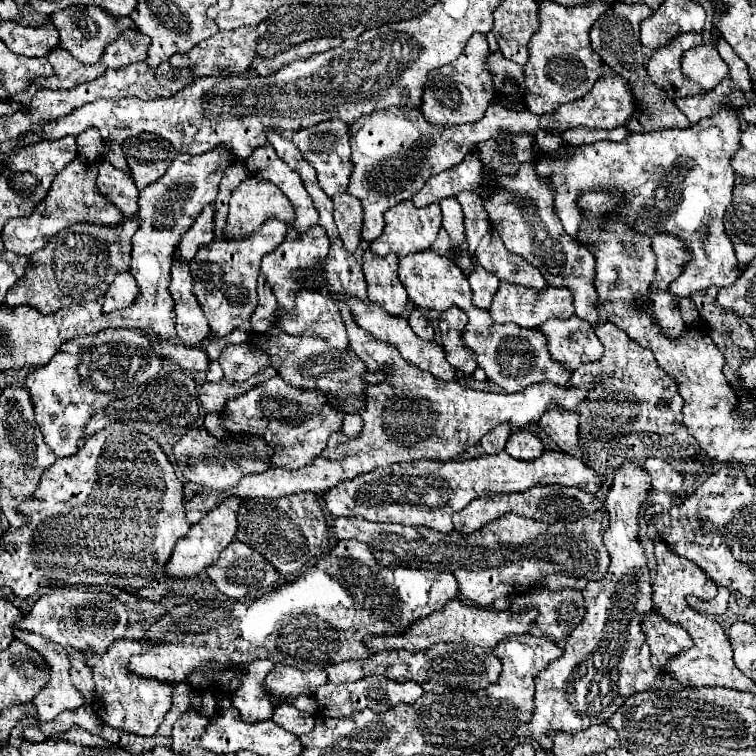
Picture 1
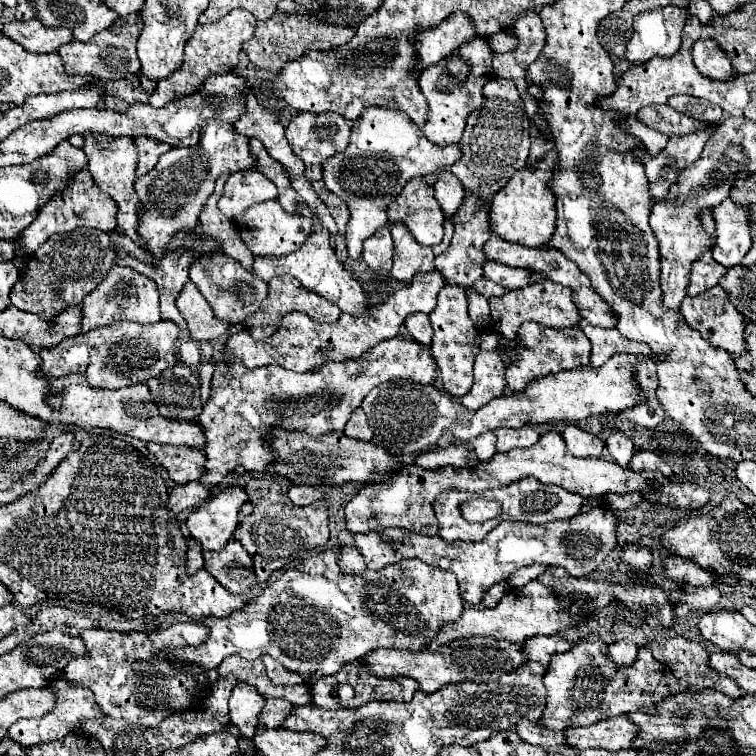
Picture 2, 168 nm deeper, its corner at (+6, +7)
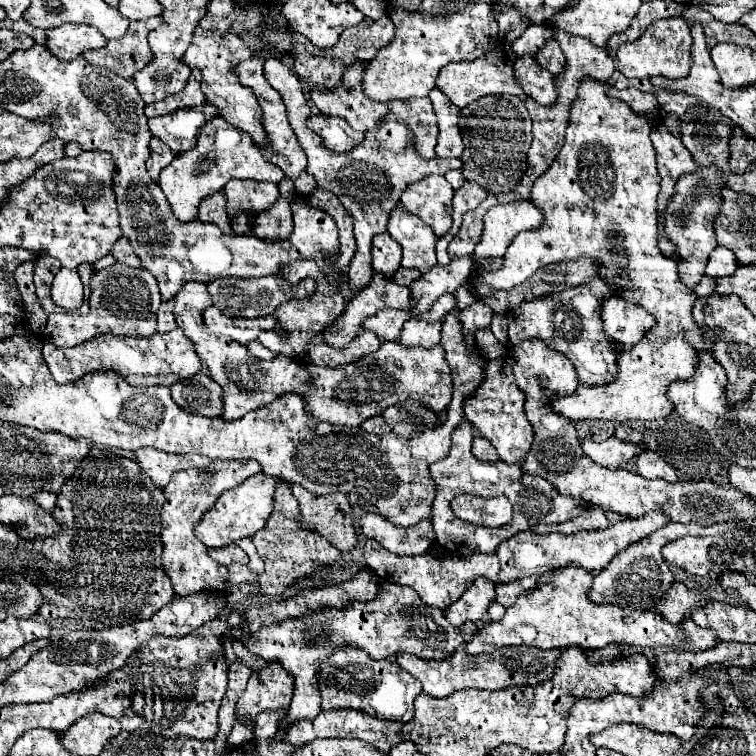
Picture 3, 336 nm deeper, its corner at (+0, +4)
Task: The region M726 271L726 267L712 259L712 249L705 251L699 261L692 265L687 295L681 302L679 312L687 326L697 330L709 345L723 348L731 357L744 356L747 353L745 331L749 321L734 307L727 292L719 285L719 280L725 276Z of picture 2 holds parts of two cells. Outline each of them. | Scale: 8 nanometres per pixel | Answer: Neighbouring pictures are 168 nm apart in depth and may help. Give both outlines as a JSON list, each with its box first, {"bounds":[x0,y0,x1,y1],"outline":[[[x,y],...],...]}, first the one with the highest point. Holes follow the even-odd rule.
[{"bounds":[687,249,727,297],"outline":[[[712,249],[705,251],[703,256],[692,265],[688,283],[687,295],[695,297],[719,285],[719,280],[725,276],[727,268],[712,259]]]},{"bounds":[679,285,749,357],"outline":[[[720,285],[695,297],[686,295],[681,302],[679,312],[684,317],[687,326],[697,330],[702,339],[709,342],[709,345],[723,348],[731,357],[744,356],[747,353],[745,331],[749,321],[734,307],[734,303],[731,302],[727,292]]]}]

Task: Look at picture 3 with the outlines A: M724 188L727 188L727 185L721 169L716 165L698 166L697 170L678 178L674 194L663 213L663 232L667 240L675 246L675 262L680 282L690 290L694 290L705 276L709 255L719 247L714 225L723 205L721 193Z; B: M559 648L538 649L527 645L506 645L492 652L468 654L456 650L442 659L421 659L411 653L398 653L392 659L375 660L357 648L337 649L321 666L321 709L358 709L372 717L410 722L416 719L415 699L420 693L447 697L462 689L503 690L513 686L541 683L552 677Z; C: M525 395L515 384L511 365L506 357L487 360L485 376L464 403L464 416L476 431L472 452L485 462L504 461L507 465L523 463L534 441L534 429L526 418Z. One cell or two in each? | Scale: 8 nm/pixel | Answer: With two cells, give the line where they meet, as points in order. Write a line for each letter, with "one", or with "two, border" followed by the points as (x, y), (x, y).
A: one
B: two, border (391, 659), (415, 676), (421, 683), (423, 691)
C: two, border (477, 434), (482, 435), (493, 446), (499, 459)

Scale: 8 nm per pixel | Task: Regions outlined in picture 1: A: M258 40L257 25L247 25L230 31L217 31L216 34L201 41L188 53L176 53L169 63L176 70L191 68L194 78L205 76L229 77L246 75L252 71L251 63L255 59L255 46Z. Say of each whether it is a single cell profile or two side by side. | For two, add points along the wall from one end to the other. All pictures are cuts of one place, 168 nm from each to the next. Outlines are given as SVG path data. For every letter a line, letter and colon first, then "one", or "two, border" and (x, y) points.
A: one

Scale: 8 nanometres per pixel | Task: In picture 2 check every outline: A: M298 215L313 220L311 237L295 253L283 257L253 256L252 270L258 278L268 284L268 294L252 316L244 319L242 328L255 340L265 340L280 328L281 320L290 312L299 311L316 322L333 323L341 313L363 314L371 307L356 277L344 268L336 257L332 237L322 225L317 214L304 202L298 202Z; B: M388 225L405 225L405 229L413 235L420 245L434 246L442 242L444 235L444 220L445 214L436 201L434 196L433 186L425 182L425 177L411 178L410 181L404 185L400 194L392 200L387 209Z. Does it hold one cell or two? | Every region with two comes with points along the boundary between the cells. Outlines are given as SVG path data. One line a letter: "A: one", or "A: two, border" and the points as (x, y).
A: two, border (267, 282), (275, 275), (292, 275), (309, 291), (332, 301), (341, 312)
B: one

